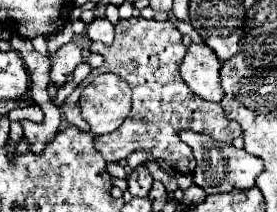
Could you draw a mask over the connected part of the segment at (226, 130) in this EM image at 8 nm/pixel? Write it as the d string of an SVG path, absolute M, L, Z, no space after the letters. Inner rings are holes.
M130 18L130 20L120 20L118 24L116 24L116 38L114 38L114 42L110 44L110 46L106 46L106 44L100 44L100 42L92 42L92 46L90 46L90 50L92 52L98 52L98 54L102 54L104 56L104 64L100 66L100 68L96 68L96 70L92 70L90 74L88 74L88 78L84 80L84 82L88 82L88 80L94 80L94 76L96 74L102 74L102 72L112 72L112 74L118 74L120 78L124 78L128 84L130 84L130 88L132 88L132 110L130 110L130 114L128 114L128 118L122 122L122 126L118 128L118 130L114 130L112 134L102 134L102 136L94 136L94 146L96 146L96 150L108 160L108 162L118 162L118 160L122 160L122 158L126 158L130 152L134 152L134 150L144 150L144 152L148 152L148 154L152 154L154 158L158 158L158 160L164 160L172 170L176 170L176 172L180 172L180 174L192 174L194 172L194 168L196 168L196 160L194 160L194 156L192 156L192 150L180 140L180 136L178 136L178 132L182 132L182 130L192 130L192 132L202 132L202 134L210 134L210 136L214 136L214 140L234 140L236 136L240 136L242 134L242 130L240 130L240 126L236 124L236 122L232 122L230 118L226 118L226 114L224 114L224 110L222 110L222 106L220 104L212 104L212 102L206 102L206 100L202 100L202 98L198 98L186 84L184 84L184 80L182 80L182 76L180 76L180 64L182 64L182 58L184 58L184 54L186 54L186 46L182 44L182 34L176 30L176 26L170 22L170 20L166 20L166 22L158 22L158 20L146 20L146 18Z

